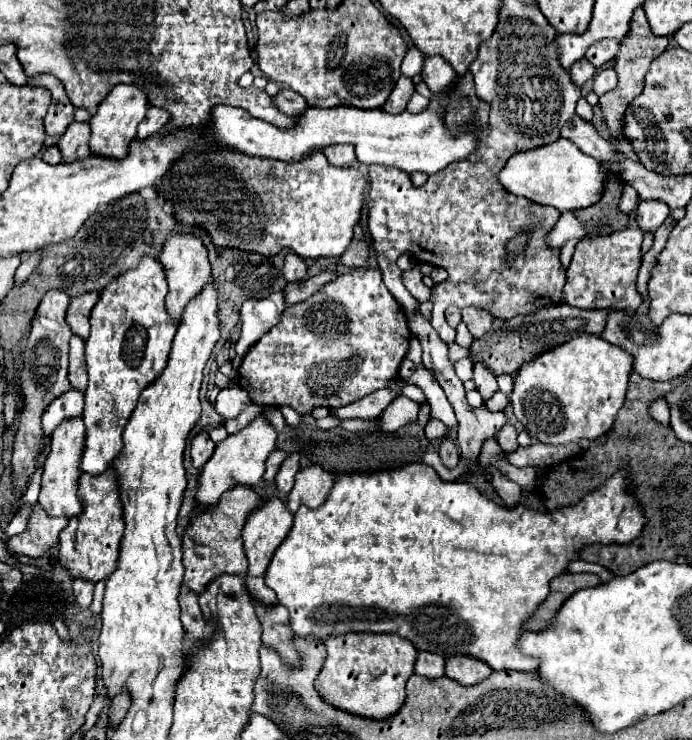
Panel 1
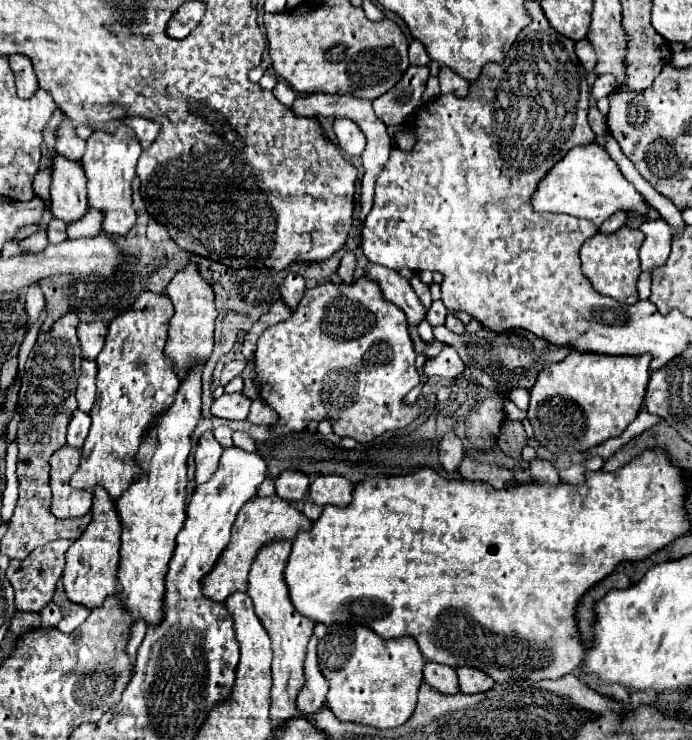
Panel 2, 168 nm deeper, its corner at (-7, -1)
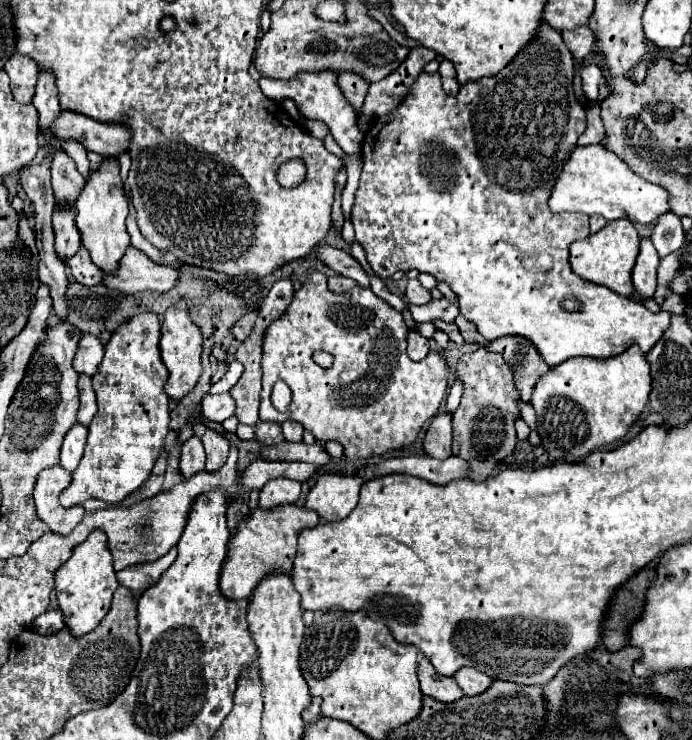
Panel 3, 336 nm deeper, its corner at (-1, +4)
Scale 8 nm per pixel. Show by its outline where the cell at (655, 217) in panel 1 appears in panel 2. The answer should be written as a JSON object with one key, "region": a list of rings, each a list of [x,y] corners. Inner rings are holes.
{"region":[[[646,219],[640,231],[644,233],[644,243],[640,247],[640,267],[642,271],[652,273],[654,269],[662,267],[670,255],[672,229],[664,219]]]}

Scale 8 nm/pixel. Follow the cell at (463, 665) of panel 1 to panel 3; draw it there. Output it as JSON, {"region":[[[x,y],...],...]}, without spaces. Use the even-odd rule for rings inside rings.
{"region":[[[460,668],[454,674],[454,678],[466,696],[476,696],[476,694],[488,690],[492,684],[492,678],[486,676],[484,672],[478,672],[476,668]]]}

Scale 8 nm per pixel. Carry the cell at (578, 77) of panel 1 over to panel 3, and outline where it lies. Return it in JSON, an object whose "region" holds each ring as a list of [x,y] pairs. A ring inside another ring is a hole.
{"region":[[[588,26],[584,28],[576,28],[576,30],[564,30],[562,38],[566,42],[566,46],[570,48],[570,52],[574,54],[576,62],[582,62],[590,52],[592,52],[592,44],[594,44],[594,36],[592,30]]]}

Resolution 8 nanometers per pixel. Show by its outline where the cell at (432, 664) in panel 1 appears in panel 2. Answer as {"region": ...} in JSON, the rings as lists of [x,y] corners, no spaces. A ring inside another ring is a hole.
{"region":[[[426,661],[426,665],[424,665],[424,681],[430,687],[434,687],[440,693],[446,693],[446,695],[454,695],[454,693],[460,691],[456,669],[440,665],[440,663]]]}

